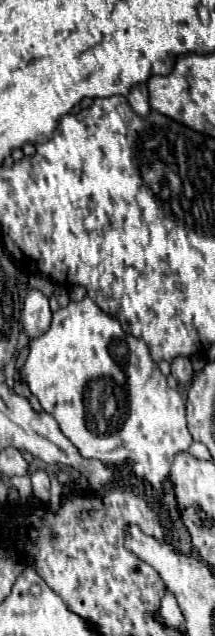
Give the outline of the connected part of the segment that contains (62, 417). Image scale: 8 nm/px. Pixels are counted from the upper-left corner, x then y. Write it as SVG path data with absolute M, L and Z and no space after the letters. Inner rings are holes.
M85 296L81 302L69 302L65 308L53 312L49 332L31 340L29 348L21 374L29 384L29 390L39 398L43 410L55 416L63 434L79 448L79 452L109 464L131 462L139 478L161 488L161 482L169 476L175 454L185 452L193 438L185 422L185 402L177 390L169 388L167 378L161 374L157 362L153 362L147 344L125 334L119 320L105 314L89 296Z

